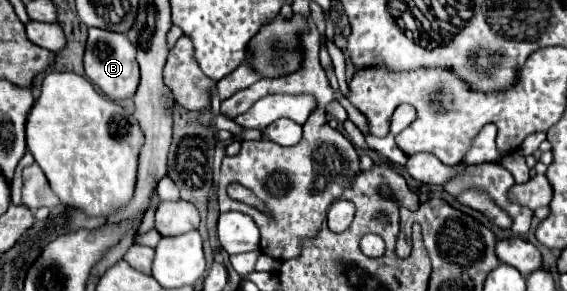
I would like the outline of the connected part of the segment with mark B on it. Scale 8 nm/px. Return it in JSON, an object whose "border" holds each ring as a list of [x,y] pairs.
{"border":[[[88,28],[88,42],[84,52],[84,72],[88,80],[98,86],[108,98],[124,100],[132,96],[140,82],[140,70],[136,62],[136,48],[128,42],[126,34],[116,34],[102,28]]]}

